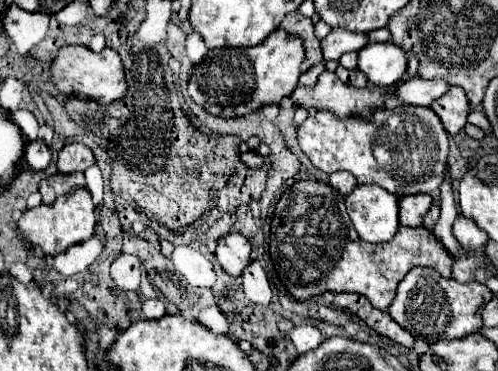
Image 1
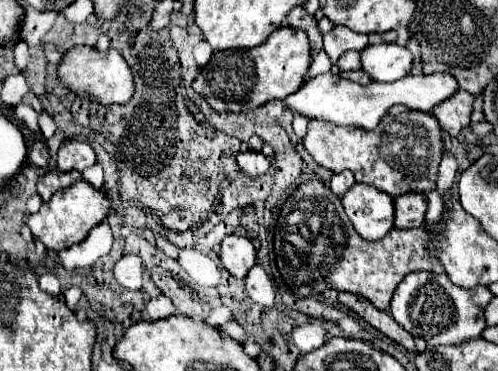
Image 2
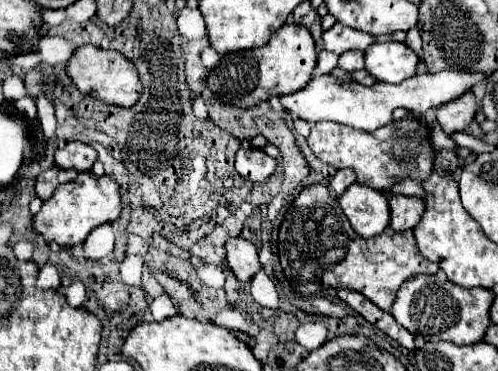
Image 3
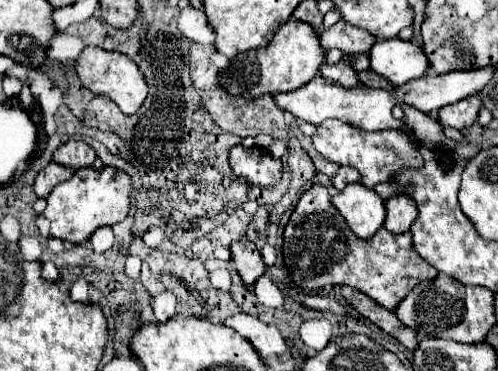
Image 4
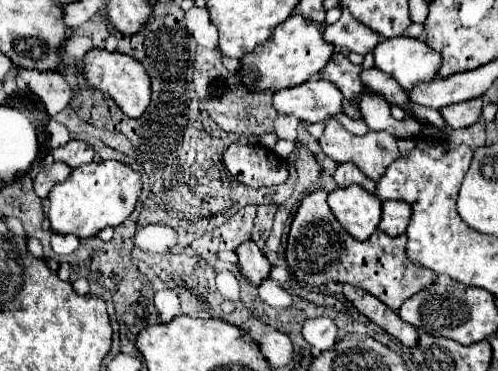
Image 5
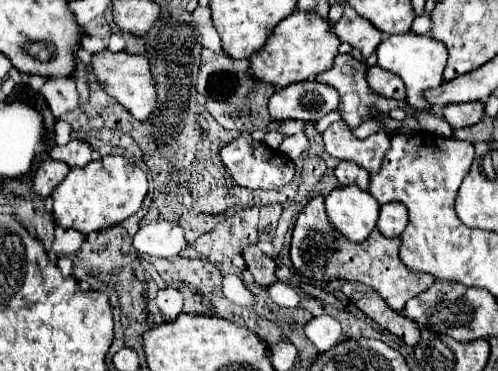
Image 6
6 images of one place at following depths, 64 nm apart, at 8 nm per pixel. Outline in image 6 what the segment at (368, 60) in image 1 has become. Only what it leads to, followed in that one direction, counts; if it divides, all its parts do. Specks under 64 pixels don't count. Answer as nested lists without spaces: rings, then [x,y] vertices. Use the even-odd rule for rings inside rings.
[[[412,32],[404,34],[404,36],[388,36],[386,40],[380,42],[380,46],[376,48],[378,54],[378,66],[400,76],[404,86],[406,86],[406,94],[410,100],[410,106],[414,106],[416,110],[422,108],[430,108],[428,102],[422,98],[422,92],[426,88],[436,88],[442,82],[442,72],[446,66],[446,48],[432,40],[430,36],[416,36]]]

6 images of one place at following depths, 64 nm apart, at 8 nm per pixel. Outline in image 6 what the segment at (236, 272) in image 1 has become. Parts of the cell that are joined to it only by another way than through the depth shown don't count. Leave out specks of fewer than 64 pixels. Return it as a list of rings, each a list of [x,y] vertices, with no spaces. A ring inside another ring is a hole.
[[[246,246],[242,250],[242,258],[246,262],[246,270],[252,274],[254,282],[260,284],[260,286],[268,286],[268,284],[274,284],[276,282],[276,276],[274,276],[274,270],[276,270],[276,262],[262,254],[258,246]]]

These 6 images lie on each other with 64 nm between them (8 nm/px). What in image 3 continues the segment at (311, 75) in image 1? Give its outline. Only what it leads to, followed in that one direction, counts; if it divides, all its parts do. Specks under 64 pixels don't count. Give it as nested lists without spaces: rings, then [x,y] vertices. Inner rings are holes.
[[[320,50],[320,52],[318,52],[316,70],[318,70],[320,74],[332,72],[332,70],[336,68],[336,64],[338,64],[338,56],[332,56],[332,52],[328,52],[328,50]]]

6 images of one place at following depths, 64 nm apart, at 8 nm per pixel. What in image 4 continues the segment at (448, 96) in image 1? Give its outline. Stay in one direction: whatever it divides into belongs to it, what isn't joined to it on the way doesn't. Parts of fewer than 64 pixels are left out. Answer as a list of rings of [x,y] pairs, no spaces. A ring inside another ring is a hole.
[[[468,96],[456,104],[442,106],[438,110],[438,122],[444,128],[458,128],[458,130],[470,128],[478,118],[480,106],[482,106],[482,102],[478,96]]]

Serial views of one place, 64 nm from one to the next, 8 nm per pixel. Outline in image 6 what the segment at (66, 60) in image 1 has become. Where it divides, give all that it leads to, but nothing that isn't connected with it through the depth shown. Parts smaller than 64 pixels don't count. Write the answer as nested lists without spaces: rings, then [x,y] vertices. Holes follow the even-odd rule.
[[[102,50],[92,54],[92,72],[96,82],[118,102],[122,104],[136,120],[148,120],[156,108],[156,88],[152,82],[150,66],[144,56],[134,56],[126,52]]]

